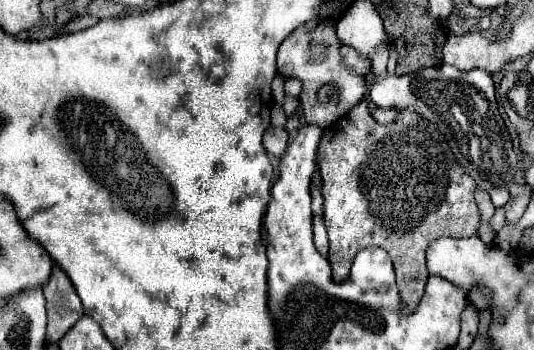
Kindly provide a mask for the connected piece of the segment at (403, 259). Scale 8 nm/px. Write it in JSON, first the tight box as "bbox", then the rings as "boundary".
{"bbox":[318,99,480,311],"boundary":[[[362,99],[334,125],[326,127],[320,139],[318,157],[322,157],[322,197],[324,197],[324,225],[330,237],[330,265],[334,281],[340,283],[348,277],[354,255],[366,247],[382,247],[388,251],[400,289],[402,305],[406,311],[414,311],[424,295],[428,279],[426,249],[438,237],[470,237],[476,235],[480,213],[474,201],[476,183],[466,175],[464,167],[456,163],[448,149],[448,143],[438,127],[422,119],[412,109],[398,111],[396,121],[390,125],[378,125],[370,111],[368,101]]]}

